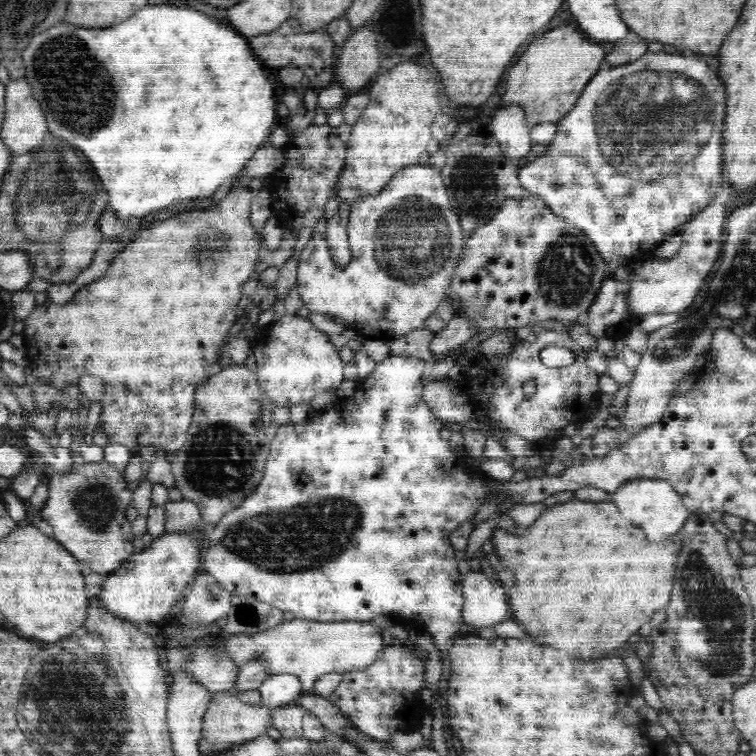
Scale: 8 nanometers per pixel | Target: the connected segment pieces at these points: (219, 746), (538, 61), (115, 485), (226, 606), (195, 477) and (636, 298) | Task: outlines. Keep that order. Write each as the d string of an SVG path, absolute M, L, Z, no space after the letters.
M232 691L215 693L203 718L202 753L220 755L236 745L266 735L266 728L273 724L273 714L274 710L268 708L267 705L246 704Z
M574 26L554 28L532 42L508 72L504 104L522 106L530 128L540 123L557 123L577 104L585 85L600 70L606 56L600 44L588 42Z
M104 459L88 462L68 472L54 471L47 482L49 495L42 508L42 521L54 529L54 539L79 561L86 562L102 576L116 571L134 554L134 535L126 519L131 510L133 485L126 481L124 470L118 470Z
M200 574L194 584L186 590L184 602L180 604L180 626L200 626L216 622L227 616L231 609L233 594L222 586L210 574Z
M232 364L226 368L226 370L221 370L212 376L207 377L206 380L196 386L194 390L194 397L196 400L193 401L193 416L192 424L188 428L188 434L186 434L186 440L184 444L174 452L174 458L170 460L171 469L173 475L175 476L175 486L180 489L184 499L193 502L198 508L199 513L201 514L201 520L203 525L206 526L207 530L210 530L216 527L224 516L227 516L227 513L230 513L234 508L237 508L237 505L244 500L250 492L253 492L256 489L256 486L260 484L262 477L264 476L264 468L267 462L267 458L270 454L270 444L272 442L273 436L278 432L281 424L276 422L274 418L274 410L277 407L277 404L270 398L268 395L260 388L257 381L257 374L250 371L244 364Z
M720 203L710 204L687 224L683 246L675 257L668 260L651 260L636 269L627 292L630 314L642 318L650 314L686 313L694 298L698 298L698 290L704 284L706 274L710 274L719 260L725 237L724 222L726 206Z

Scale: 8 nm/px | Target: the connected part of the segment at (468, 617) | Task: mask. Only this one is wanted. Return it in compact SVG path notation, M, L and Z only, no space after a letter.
M470 572L463 578L463 632L474 633L478 628L493 628L498 622L504 622L509 616L506 606L506 594L502 584L496 576L494 579L487 577L484 572Z

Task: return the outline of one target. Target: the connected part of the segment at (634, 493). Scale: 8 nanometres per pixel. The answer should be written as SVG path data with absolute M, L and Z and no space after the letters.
M632 479L612 493L612 500L620 508L622 516L640 526L648 540L658 542L670 534L676 534L684 527L691 511L688 510L680 495L671 487L668 481L660 479Z

